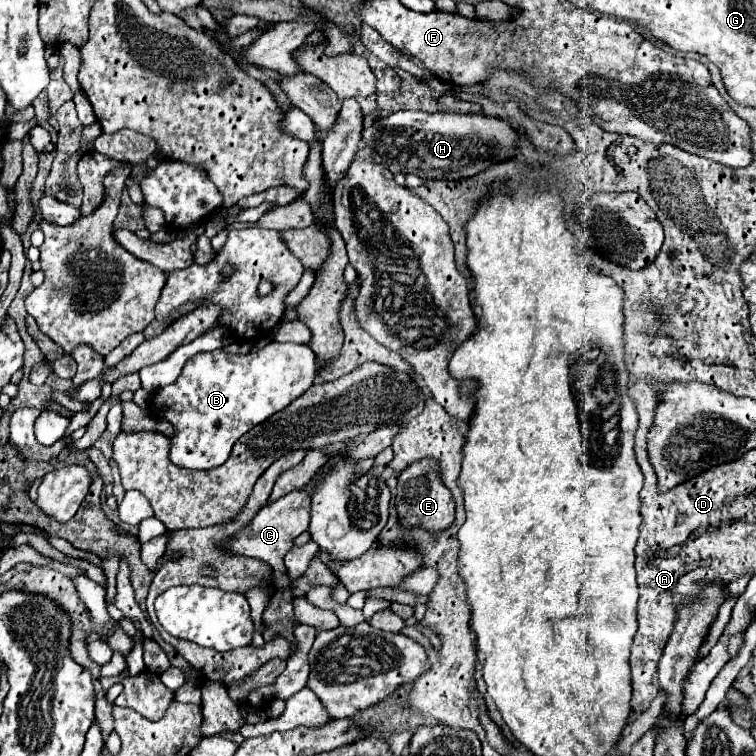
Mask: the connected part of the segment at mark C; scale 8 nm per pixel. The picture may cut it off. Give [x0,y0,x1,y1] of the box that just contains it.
[228,486,308,594]

